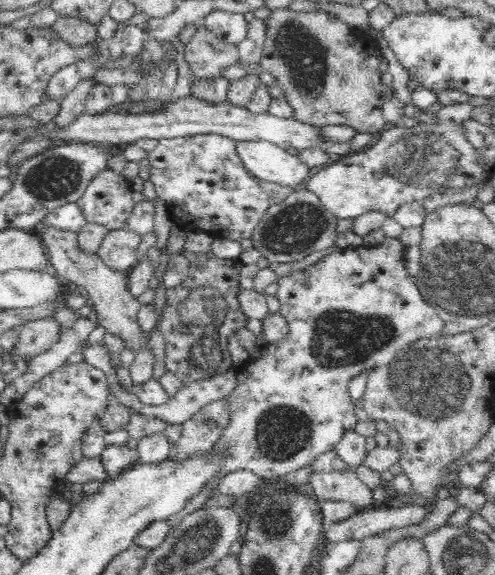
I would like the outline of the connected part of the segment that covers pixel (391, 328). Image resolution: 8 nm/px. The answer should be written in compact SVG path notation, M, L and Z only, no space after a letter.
M385 237L385 239L378 245L371 248L365 246L358 246L357 248L348 248L344 250L336 249L334 252L328 254L324 259L321 259L315 265L309 266L307 269L295 271L287 277L277 279L279 289L276 296L281 304L279 313L287 320L289 324L290 334L288 338L280 341L278 344L269 344L266 347L265 355L260 357L257 355L253 360L248 360L246 369L236 374L236 387L224 398L228 404L228 425L222 430L219 435L219 440L211 447L206 456L219 457L219 465L217 466L217 473L213 474L204 487L198 493L189 497L176 513L170 514L165 522L171 532L176 529L176 526L196 509L204 507L206 501L210 499L212 491L218 489L220 481L224 479L229 473L238 470L248 470L256 473L264 480L272 482L281 475L286 475L288 472L293 473L295 470L305 467L312 463L313 459L318 457L318 454L328 450L334 450L336 444L342 439L342 436L347 431L352 431L358 422L355 415L355 404L349 395L349 384L352 379L368 369L374 369L383 365L388 365L394 360L394 357L402 350L422 338L432 338L442 335L444 328L444 321L434 311L435 307L429 305L422 296L420 291L416 288L415 278L406 271L404 247L401 246L399 238Z

